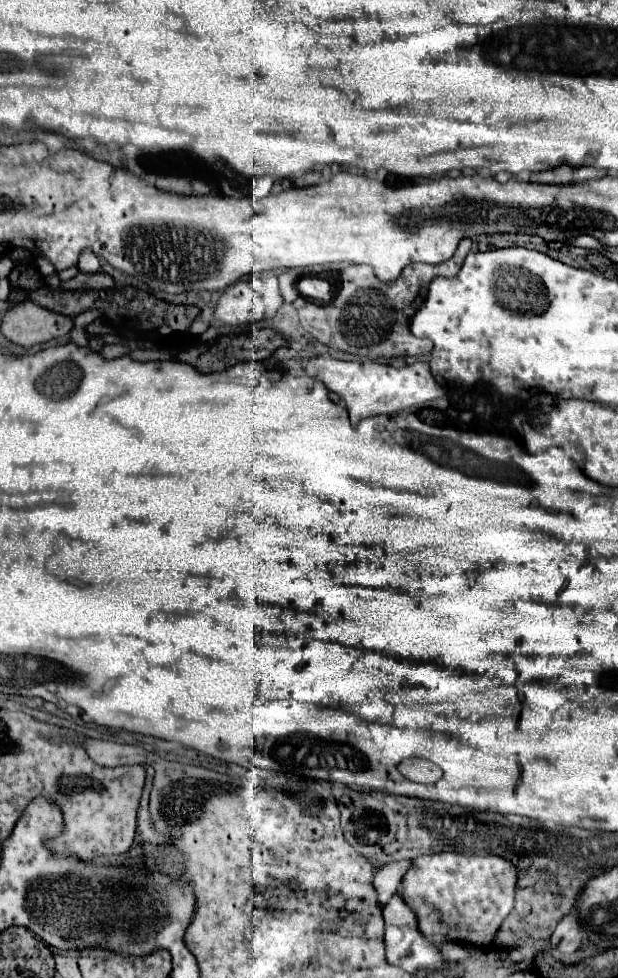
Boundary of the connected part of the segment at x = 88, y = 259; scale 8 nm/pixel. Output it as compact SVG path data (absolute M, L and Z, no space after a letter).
M84 251L84 253L80 255L78 269L80 269L82 273L96 273L96 271L100 271L100 261L98 261L98 257L96 257L94 253Z

